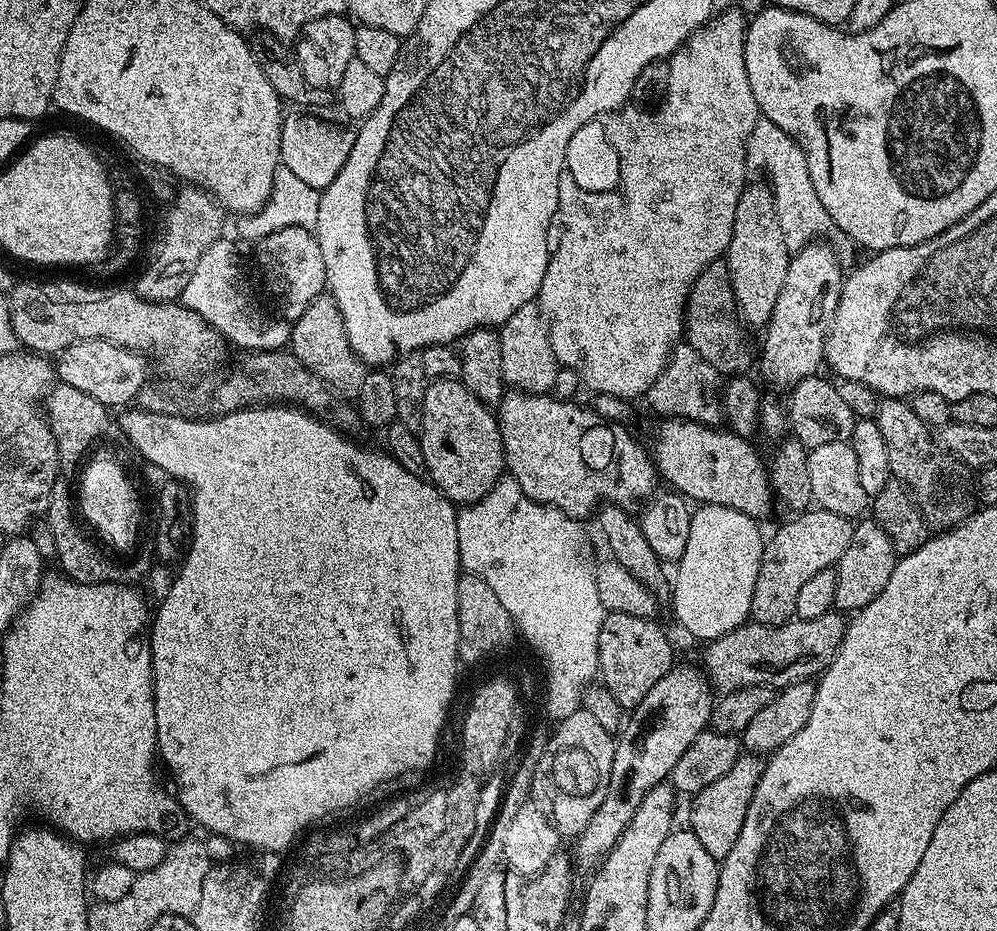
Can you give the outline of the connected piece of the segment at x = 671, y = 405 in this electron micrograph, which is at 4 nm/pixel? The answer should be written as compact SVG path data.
M680 342L668 353L664 369L649 386L646 401L660 418L693 420L696 424L716 426L721 423L722 409L717 397L712 397L712 387L718 380L718 373L712 369L710 362L698 354L687 342Z

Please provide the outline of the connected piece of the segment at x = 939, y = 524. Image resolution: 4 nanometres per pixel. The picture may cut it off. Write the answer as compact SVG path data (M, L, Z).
M883 397L877 403L874 419L886 439L893 477L911 493L929 529L948 531L963 524L974 510L974 490L969 469L940 448L933 437L930 438L932 434L928 426L901 397Z

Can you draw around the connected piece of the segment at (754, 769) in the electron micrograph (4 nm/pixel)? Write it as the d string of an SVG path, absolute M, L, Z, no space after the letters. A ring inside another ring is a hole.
M741 754L734 766L730 766L730 770L726 770L726 774L718 778L718 782L710 782L706 790L695 793L690 830L698 838L698 842L702 842L706 854L710 854L717 862L723 862L726 854L730 854L730 846L734 846L742 830L746 810L750 806L760 775L764 772L764 765L765 761L759 755Z

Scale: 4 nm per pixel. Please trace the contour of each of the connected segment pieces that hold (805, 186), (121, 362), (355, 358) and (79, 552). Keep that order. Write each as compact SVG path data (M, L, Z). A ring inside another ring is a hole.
M763 118L757 119L754 130L748 136L746 160L749 165L757 164L762 171L768 172L766 180L772 190L774 206L778 214L778 226L782 226L782 238L786 238L789 253L794 254L799 248L804 248L813 243L819 237L816 236L819 232L824 232L827 228L833 227L832 219L826 214L822 202L818 202L818 193L814 191L814 182L810 182L810 170L806 166L804 151L781 128L774 126L774 122Z
M79 340L59 353L54 372L59 383L74 386L104 405L131 405L140 387L150 379L148 363L150 360L147 355L130 348L119 348L109 340Z
M322 294L314 298L294 321L290 328L290 350L306 370L318 374L318 378L329 384L333 392L349 402L357 399L370 368L350 346L342 322L342 310L338 310L338 302L334 302L332 295Z
M62 474L54 482L54 490L50 494L48 511L46 513L46 526L53 534L56 550L56 560L59 561L61 571L70 580L79 584L96 585L105 583L136 584L144 576L148 576L154 565L153 551L146 547L142 549L136 561L126 565L123 570L108 562L97 548L82 534L78 525L78 512L74 507L74 488L68 485L67 475Z

